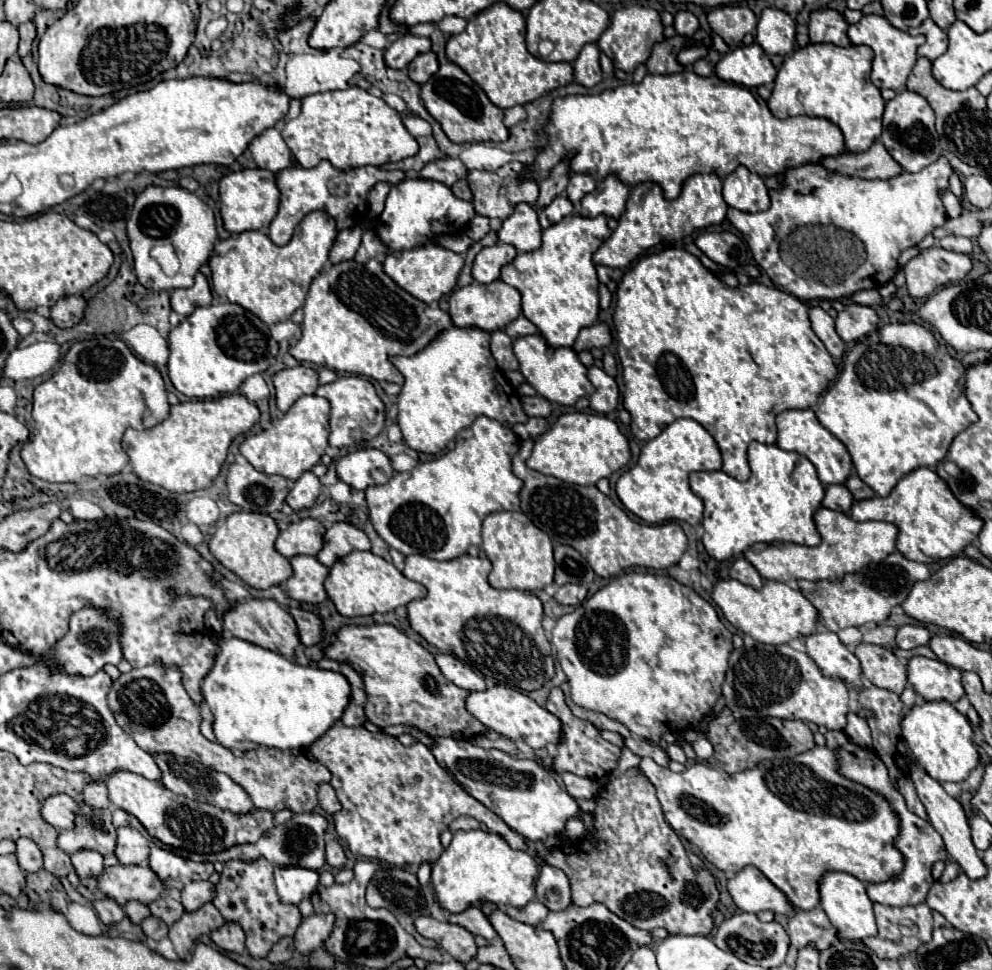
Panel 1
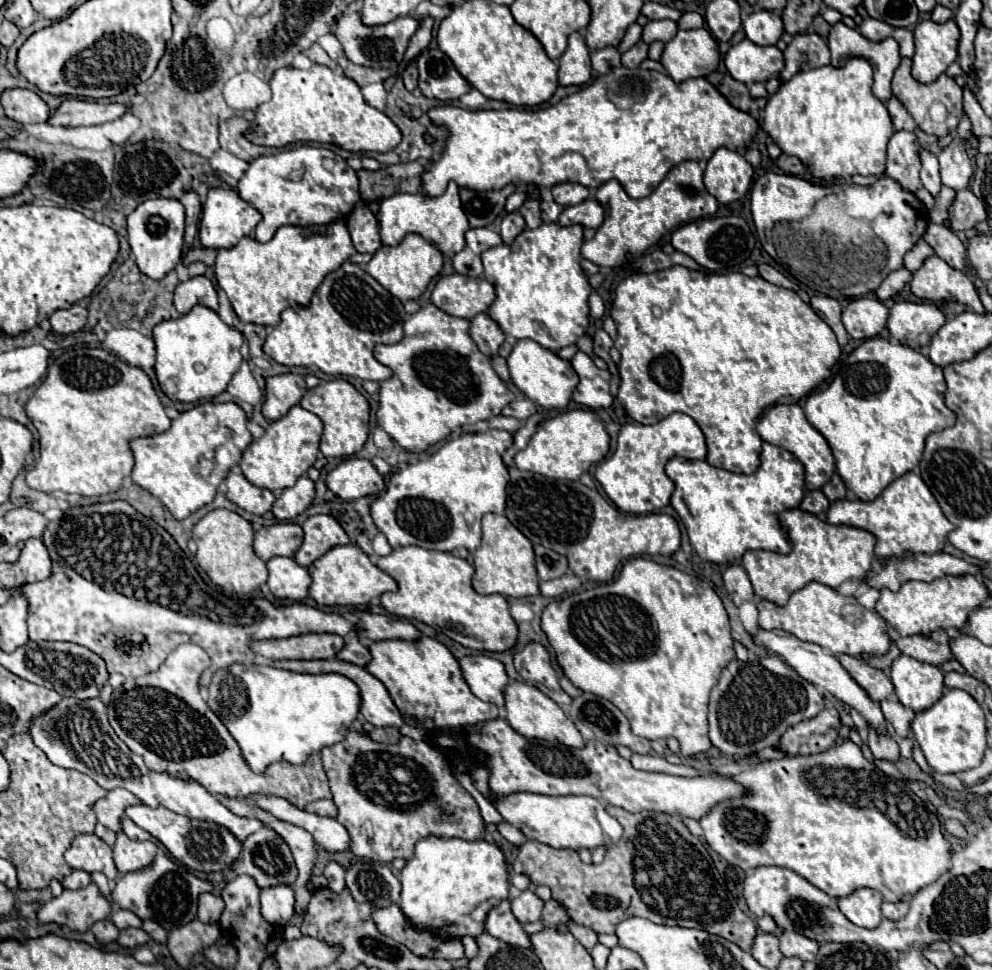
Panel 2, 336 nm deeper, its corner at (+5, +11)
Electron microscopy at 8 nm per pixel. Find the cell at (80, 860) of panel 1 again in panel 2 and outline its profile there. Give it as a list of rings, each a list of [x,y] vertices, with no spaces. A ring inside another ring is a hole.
[[[72,870],[70,876],[66,876],[62,880],[62,886],[70,888],[70,890],[78,890],[78,888],[84,888],[88,884],[90,884],[90,874],[84,870]]]

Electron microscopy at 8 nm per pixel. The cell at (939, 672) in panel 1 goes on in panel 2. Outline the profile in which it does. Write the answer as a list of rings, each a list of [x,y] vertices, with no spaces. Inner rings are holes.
[[[904,654],[892,662],[890,680],[898,700],[914,712],[930,708],[944,692],[944,674],[938,666]]]

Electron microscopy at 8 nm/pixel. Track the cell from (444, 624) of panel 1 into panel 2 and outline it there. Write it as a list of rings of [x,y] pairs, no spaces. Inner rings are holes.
[[[402,546],[382,556],[376,564],[398,582],[398,592],[382,594],[382,606],[386,612],[420,620],[438,628],[442,634],[472,650],[506,652],[518,642],[518,624],[510,614],[510,604],[502,594],[482,596],[472,588],[474,566],[464,558],[450,552],[424,550],[420,546]]]

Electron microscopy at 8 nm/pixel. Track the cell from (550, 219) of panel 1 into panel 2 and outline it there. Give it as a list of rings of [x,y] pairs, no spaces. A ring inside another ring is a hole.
[[[548,196],[548,198],[542,200],[540,210],[542,210],[542,220],[544,220],[544,222],[556,222],[556,220],[558,220],[558,214],[562,212],[562,206]]]

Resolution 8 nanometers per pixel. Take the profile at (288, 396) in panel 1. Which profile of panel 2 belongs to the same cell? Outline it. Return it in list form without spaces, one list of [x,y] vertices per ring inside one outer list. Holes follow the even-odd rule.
[[[278,374],[266,380],[266,400],[262,406],[262,414],[270,420],[282,418],[292,406],[300,402],[306,392],[304,378],[300,374]]]

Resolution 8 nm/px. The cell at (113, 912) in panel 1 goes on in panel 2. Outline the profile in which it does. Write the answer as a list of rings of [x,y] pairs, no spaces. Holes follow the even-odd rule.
[[[100,920],[100,922],[96,922],[96,924],[92,926],[92,932],[94,932],[96,938],[98,938],[100,942],[104,942],[104,944],[118,940],[118,934],[120,934],[120,930],[114,926],[112,920]]]

